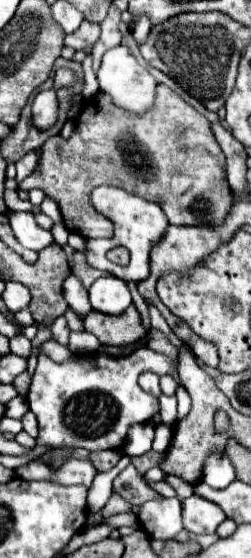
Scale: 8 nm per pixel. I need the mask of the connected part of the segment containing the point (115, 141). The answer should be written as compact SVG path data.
M159 84L157 86L157 100L155 110L137 116L127 114L125 110L119 110L105 94L95 94L93 98L83 102L81 116L77 118L75 132L69 140L61 138L49 138L39 152L39 172L29 174L19 188L21 190L33 190L41 188L49 198L53 198L59 204L63 222L69 232L75 232L83 238L105 238L109 236L107 230L101 230L99 224L95 224L93 216L93 204L91 204L91 192L97 186L117 186L127 192L135 192L137 196L159 202L175 226L211 226L217 228L223 224L225 216L231 210L233 192L227 184L227 172L225 172L225 154L221 146L215 142L215 134L211 130L209 120L199 114L195 108L191 108L179 94L175 94L169 86Z

